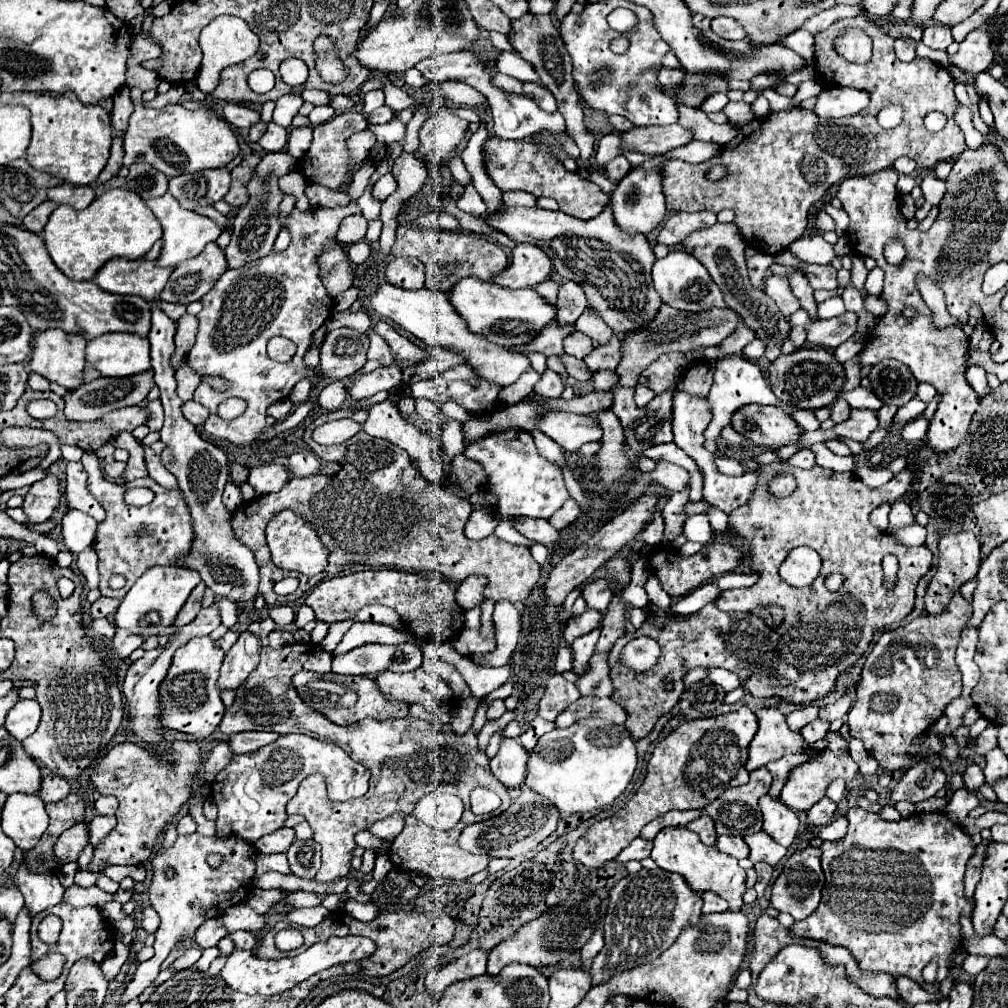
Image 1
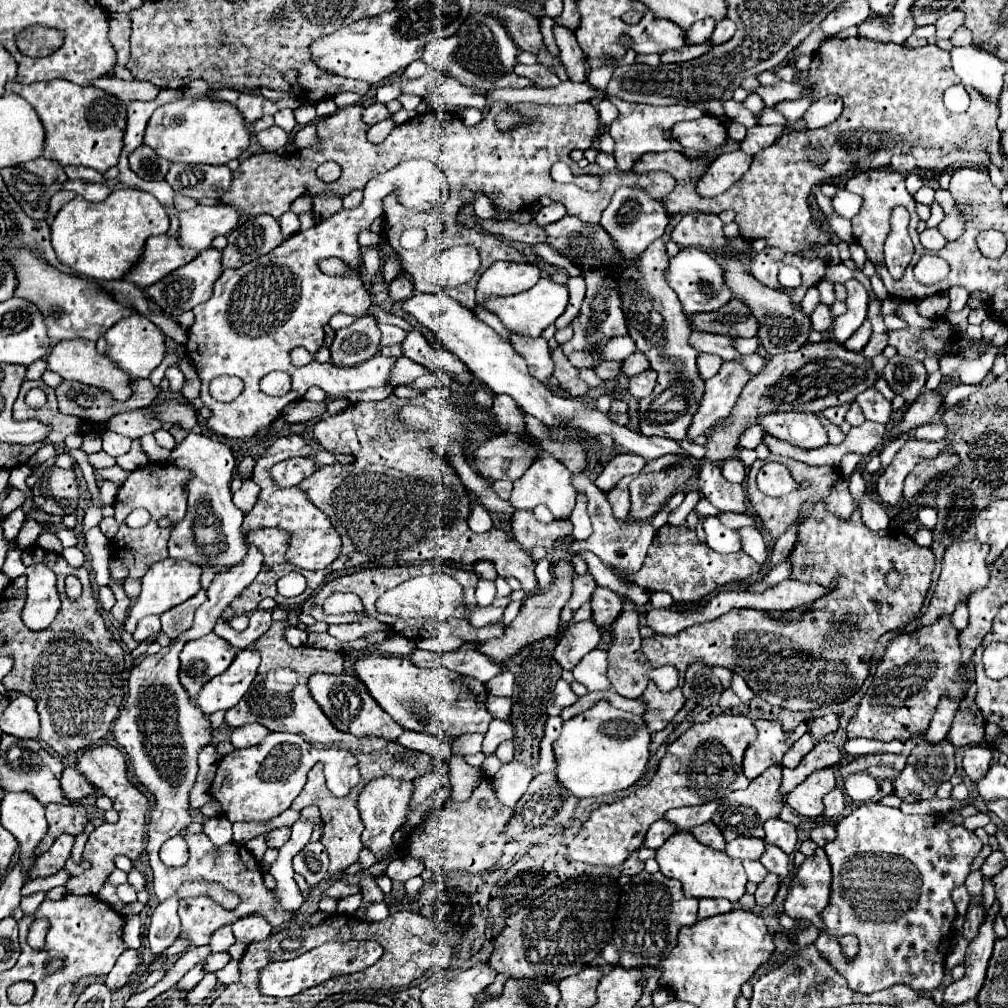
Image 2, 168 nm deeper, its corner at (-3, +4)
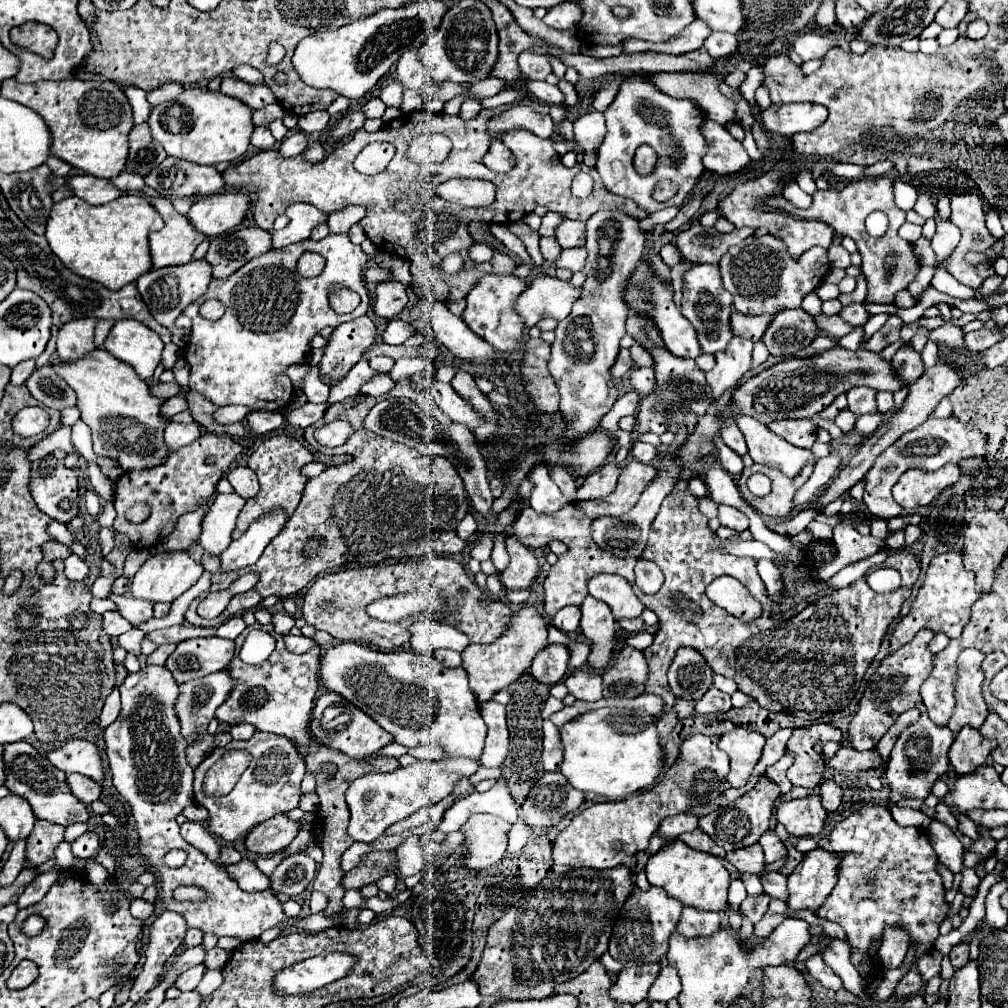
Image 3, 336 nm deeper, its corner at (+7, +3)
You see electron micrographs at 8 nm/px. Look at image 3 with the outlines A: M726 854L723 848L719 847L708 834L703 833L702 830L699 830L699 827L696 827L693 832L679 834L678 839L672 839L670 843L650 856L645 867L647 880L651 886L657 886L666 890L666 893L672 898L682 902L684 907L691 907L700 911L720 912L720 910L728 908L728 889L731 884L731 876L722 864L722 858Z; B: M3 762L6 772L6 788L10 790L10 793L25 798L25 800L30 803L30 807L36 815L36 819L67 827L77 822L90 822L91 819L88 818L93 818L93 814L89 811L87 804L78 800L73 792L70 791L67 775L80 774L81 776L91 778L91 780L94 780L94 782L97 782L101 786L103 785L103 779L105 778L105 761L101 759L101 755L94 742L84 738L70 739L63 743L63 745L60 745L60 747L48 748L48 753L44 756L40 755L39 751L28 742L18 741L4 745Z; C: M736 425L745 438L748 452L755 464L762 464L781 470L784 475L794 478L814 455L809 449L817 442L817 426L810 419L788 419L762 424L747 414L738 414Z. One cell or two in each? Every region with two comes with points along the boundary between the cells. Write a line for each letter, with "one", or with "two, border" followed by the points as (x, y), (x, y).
A: two, border (676, 839), (693, 849), (698, 849), (721, 859)
B: two, border (45, 756), (56, 767), (66, 775)
C: two, border (767, 424), (775, 433), (788, 442), (808, 449)

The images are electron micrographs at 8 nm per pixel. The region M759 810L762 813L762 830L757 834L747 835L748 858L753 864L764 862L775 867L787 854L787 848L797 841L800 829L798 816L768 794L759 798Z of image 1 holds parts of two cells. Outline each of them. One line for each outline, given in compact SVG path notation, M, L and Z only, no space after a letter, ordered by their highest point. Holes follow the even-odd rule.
M768 794L759 798L759 810L762 813L762 831L769 834L782 847L791 847L797 841L800 829L798 816L794 810L787 807L776 798Z
M762 830L757 834L747 835L744 839L745 844L748 845L748 858L753 861L753 864L764 862L775 867L787 854L787 848L782 847Z

